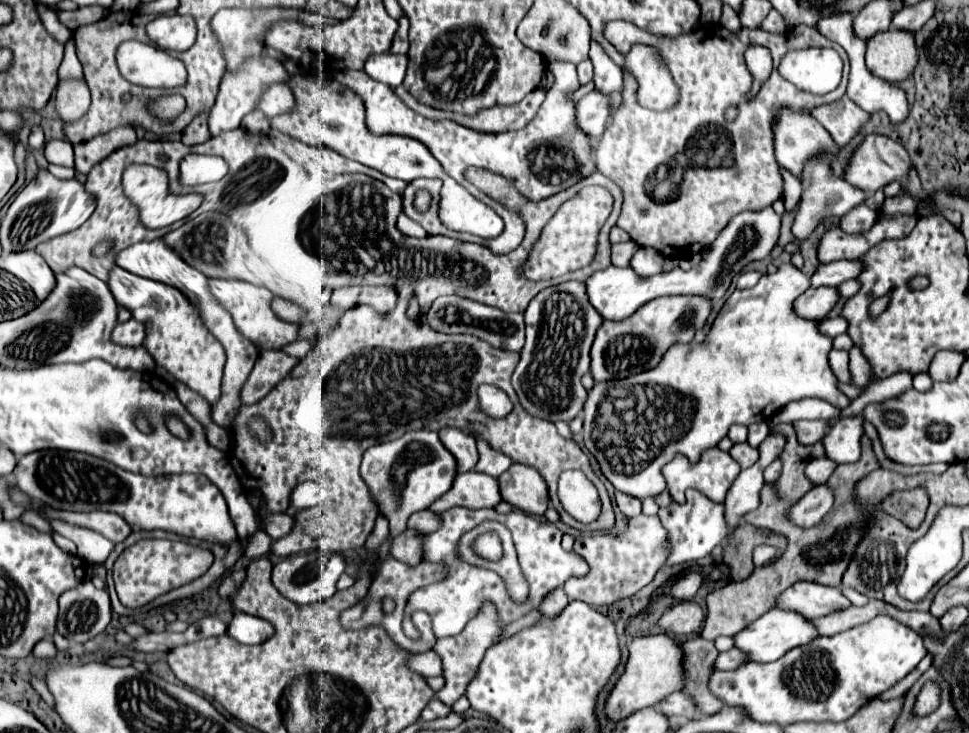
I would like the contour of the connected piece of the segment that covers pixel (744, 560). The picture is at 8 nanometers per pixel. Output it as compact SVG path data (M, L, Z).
M741 523L741 527L729 535L725 543L725 563L731 567L733 581L743 581L753 573L753 549L767 545L769 535L771 531L749 523Z

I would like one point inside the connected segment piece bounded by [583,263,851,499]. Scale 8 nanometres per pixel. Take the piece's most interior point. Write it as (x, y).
(760, 355)

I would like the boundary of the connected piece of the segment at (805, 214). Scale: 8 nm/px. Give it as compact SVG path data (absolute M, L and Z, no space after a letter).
M817 157L817 159L807 163L803 181L805 181L805 191L803 191L799 209L797 209L795 225L793 225L793 235L801 241L805 241L811 235L811 231L815 229L815 225L821 219L841 217L841 215L845 215L847 211L851 211L853 207L857 207L865 201L865 191L861 191L861 189L849 185L847 181L841 181L841 179L831 175L831 167L829 167L829 161L825 157Z

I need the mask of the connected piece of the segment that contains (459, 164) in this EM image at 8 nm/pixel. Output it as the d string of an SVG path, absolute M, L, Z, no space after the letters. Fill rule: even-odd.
M549 63L547 67L555 75L555 83L547 91L547 97L545 97L543 105L539 107L537 115L533 117L533 121L527 127L523 127L519 131L505 131L505 133L483 133L483 131L473 131L473 129L459 129L459 123L453 123L453 121L447 121L447 119L445 121L425 119L419 113L415 113L413 109L409 109L389 85L375 83L373 79L369 79L369 75L365 75L365 71L339 71L337 81L345 83L349 89L357 91L357 95L363 97L363 103L365 103L365 109L367 109L369 131L413 135L415 139L421 139L421 143L425 143L429 147L429 151L433 151L433 155L437 155L437 159L441 161L445 171L457 183L461 183L471 195L475 195L475 199L489 205L505 221L505 229L495 239L483 239L483 237L477 237L477 235L449 231L439 219L439 191L441 191L441 181L439 179L411 181L405 189L405 193L403 193L403 213L407 217L411 217L413 221L417 221L419 225L423 225L423 229L429 235L443 233L443 235L451 235L451 237L461 239L461 241L475 241L475 243L485 245L493 253L505 255L505 253L511 253L515 247L519 247L519 243L523 239L523 223L515 213L511 213L509 209L499 207L497 201L491 201L477 187L469 185L463 179L463 171L469 165L485 167L489 171L507 175L509 179L513 179L517 183L517 189L533 201L551 197L551 195L579 183L583 177L589 177L591 173L597 171L597 167L591 159L592 149L589 135L585 131L581 131L581 127L577 125L575 101L571 99L571 93L575 93L579 89L577 69L575 69L573 63ZM423 187L429 189L431 195L433 195L433 203L431 203L431 209L427 213L419 213L413 207L413 195L415 195L417 189L423 189Z

